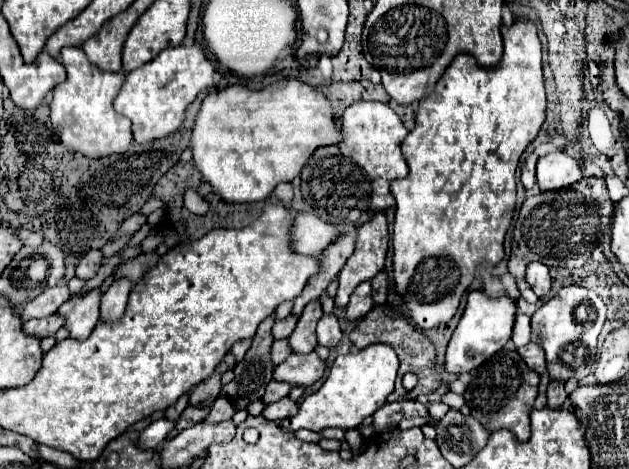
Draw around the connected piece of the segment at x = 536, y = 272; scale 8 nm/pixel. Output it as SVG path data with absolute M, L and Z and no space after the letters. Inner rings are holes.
M533 262L527 266L527 282L533 288L533 292L543 298L549 294L551 290L551 276L549 276L549 268L541 262Z

